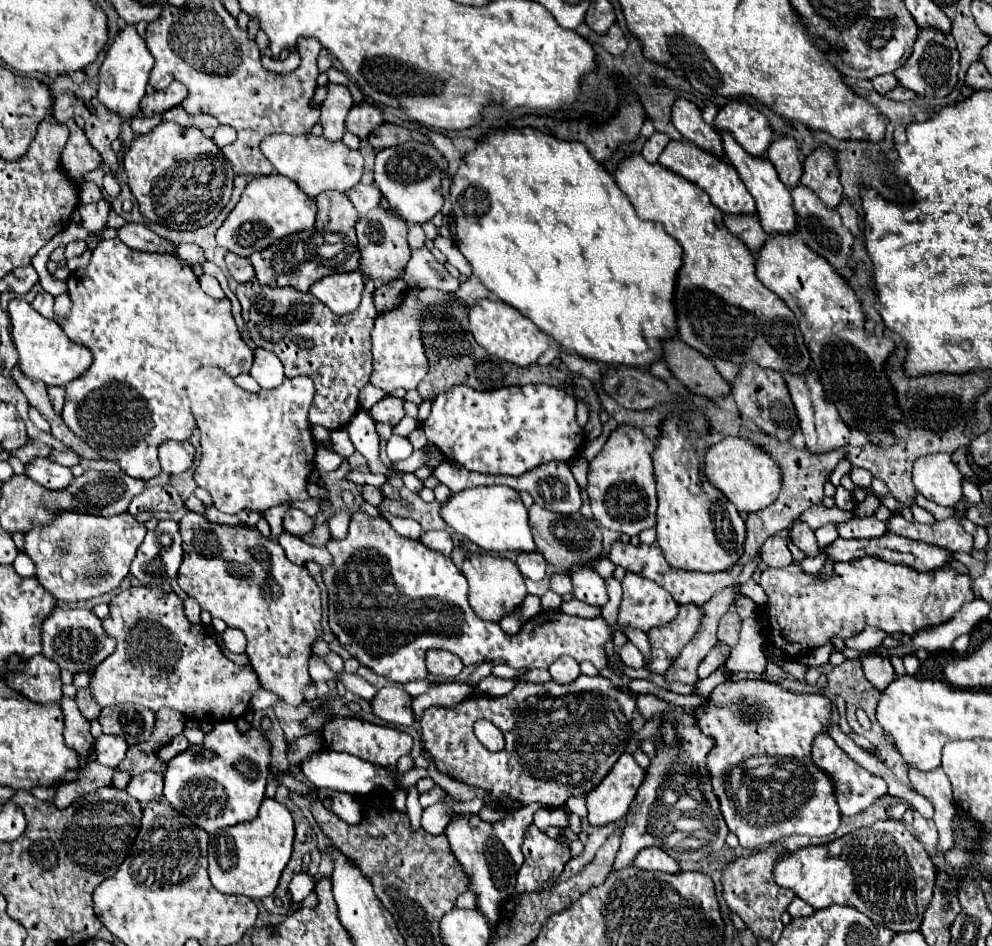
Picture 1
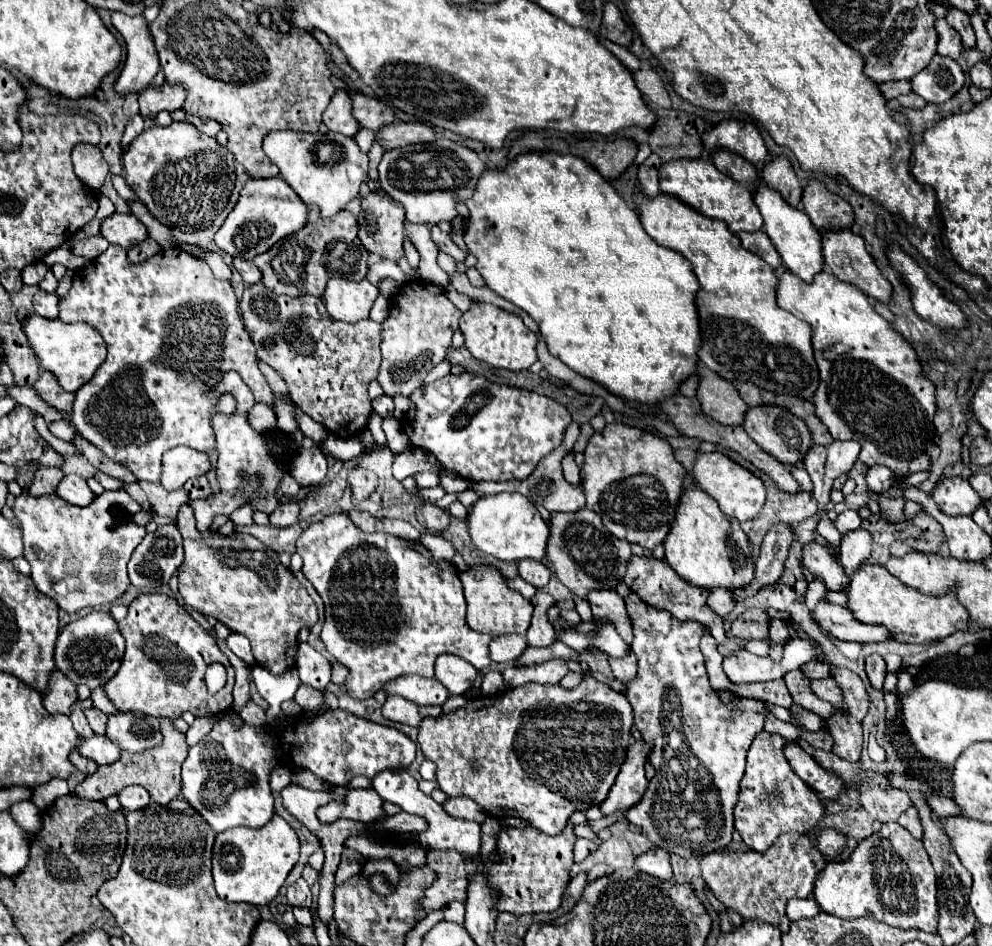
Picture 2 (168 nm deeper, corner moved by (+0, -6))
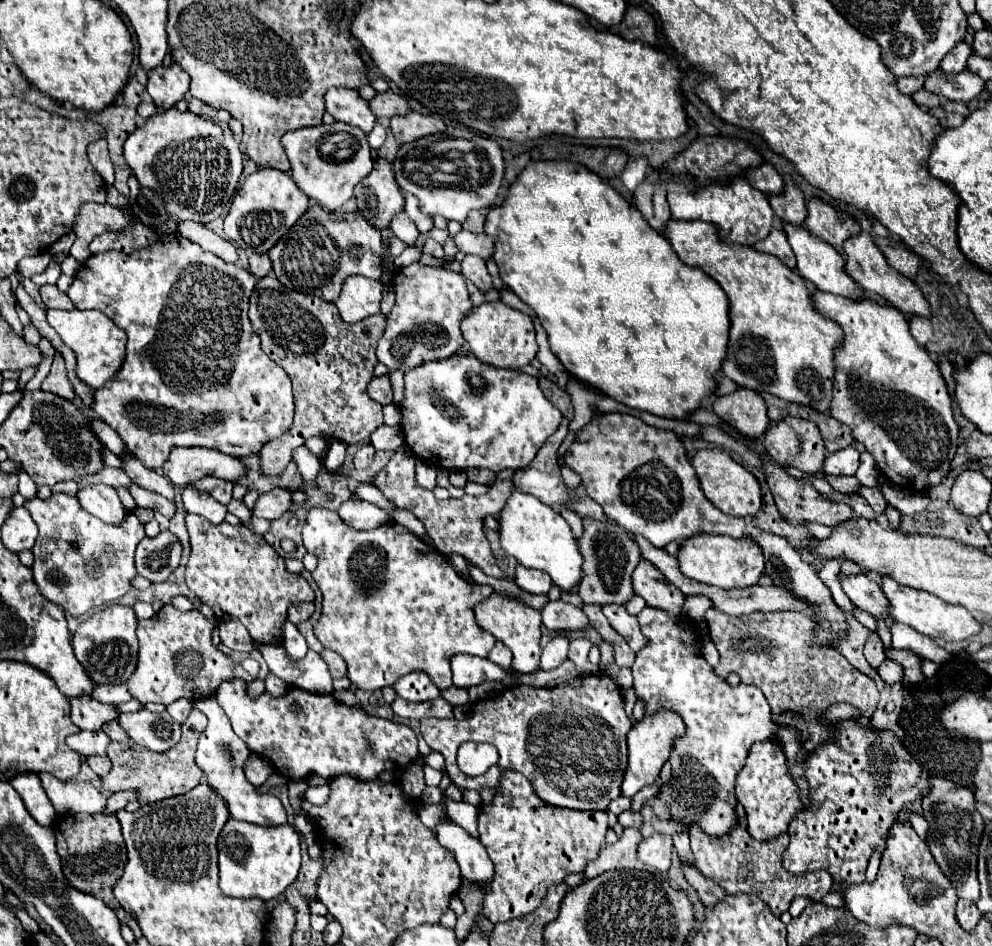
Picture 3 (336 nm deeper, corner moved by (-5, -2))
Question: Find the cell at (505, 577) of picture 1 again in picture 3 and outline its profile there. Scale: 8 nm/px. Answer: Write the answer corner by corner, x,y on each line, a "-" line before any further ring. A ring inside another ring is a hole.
492,591
490,597
486,597
484,601
480,601
474,607
474,615
476,615
476,623
492,633
496,639
500,639
506,647
510,647
510,651
514,653
514,661
512,661
512,669
520,671
520,673
532,673
538,669
540,663
540,627
542,627
542,617
536,609
532,609
530,605
526,605
524,601
516,599
516,597
508,597
502,595
498,591

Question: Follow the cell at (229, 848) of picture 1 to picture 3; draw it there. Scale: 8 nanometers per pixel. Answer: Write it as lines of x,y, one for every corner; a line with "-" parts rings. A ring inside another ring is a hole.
228,819
218,837
218,853
220,853
220,889
228,897
240,899
258,897
262,901
270,901
282,895
284,889
298,875
300,835
288,823
278,827
258,827
252,823

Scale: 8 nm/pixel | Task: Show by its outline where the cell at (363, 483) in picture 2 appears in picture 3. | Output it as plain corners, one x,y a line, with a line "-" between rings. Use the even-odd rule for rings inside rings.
368,443
368,445
362,445
356,455
354,455
354,467
356,469
366,469
374,459
374,447

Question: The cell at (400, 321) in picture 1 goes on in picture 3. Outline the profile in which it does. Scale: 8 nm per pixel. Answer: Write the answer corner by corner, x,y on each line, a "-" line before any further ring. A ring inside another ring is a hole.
414,263
396,273
394,293
396,305
388,315
388,327
376,349
378,361
384,363
388,371
406,373
410,367
418,367
418,363
452,357
462,347
460,321
472,309
472,301
460,275

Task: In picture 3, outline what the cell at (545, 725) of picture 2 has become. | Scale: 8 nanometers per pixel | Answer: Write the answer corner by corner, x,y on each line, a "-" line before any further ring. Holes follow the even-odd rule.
602,673
596,675
586,675
578,679
576,683
560,685
554,689
532,689
527,685
515,685
507,687
486,699
478,699
470,715
466,719
422,719
422,737
428,743
432,751
440,751
446,759
444,773
450,777
450,781
458,789
492,789
498,793
498,783
502,781
502,771
512,769
526,779
530,779
534,793
538,799
544,803
550,803
552,807
564,807
564,809
596,809
596,811
606,811
608,803
616,797
620,797
620,785
624,779
626,771
626,759
628,759
628,749
626,749
626,735
632,729
632,721
624,711
624,697
620,687
608,679
-
464,741
482,741
490,743
498,749
500,761
498,765
490,767
486,775
482,777
468,777
464,775
458,765
456,765
456,751
460,743

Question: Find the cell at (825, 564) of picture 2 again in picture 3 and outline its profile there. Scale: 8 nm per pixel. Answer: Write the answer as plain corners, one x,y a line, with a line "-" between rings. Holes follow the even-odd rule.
838,573
838,581
844,589
844,593
850,597
850,601
868,611
872,617
886,617
886,609
888,609
888,603
886,603
886,597
880,589
878,583
870,581
866,575
858,573
858,575
844,575
844,573

